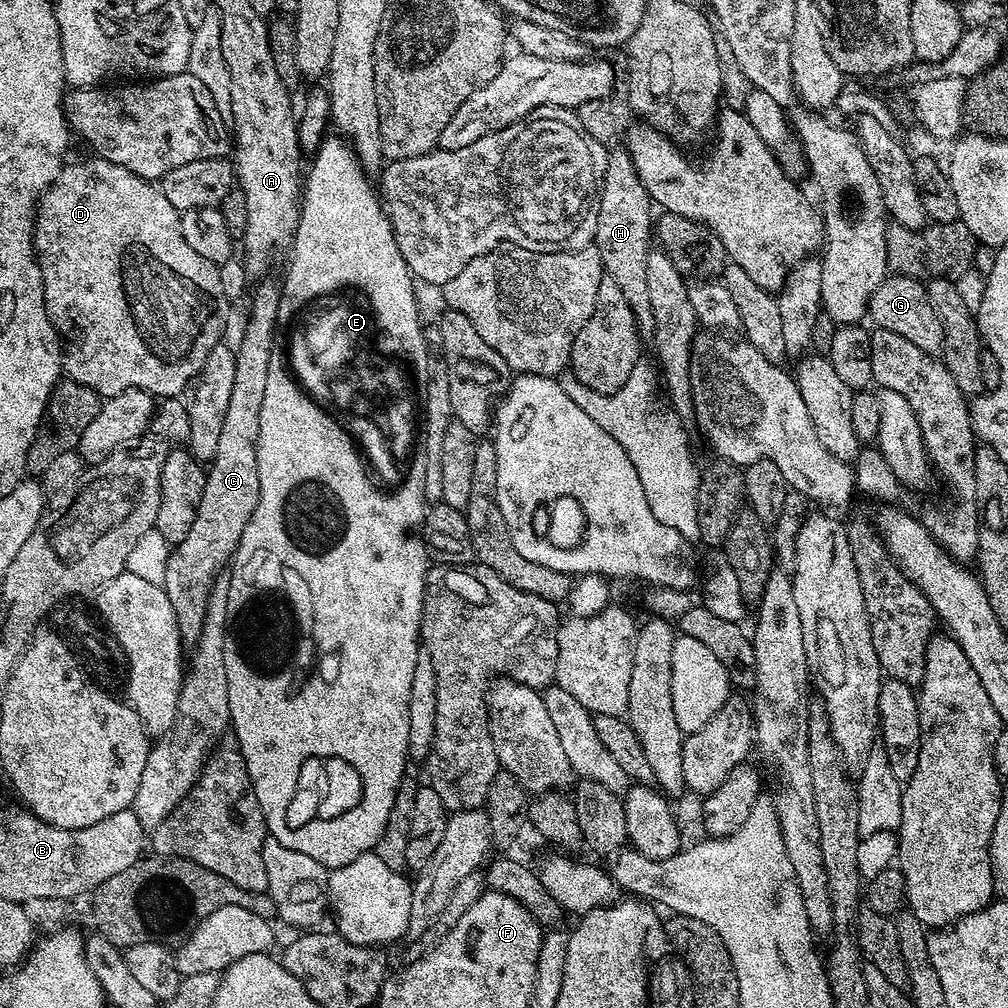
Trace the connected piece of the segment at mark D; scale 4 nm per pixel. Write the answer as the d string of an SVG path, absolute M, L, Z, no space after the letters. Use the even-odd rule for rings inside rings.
M91 159L80 160L77 164L65 163L58 178L44 191L39 204L36 205L36 261L42 270L46 314L56 328L56 335L62 341L63 371L67 379L82 386L90 386L90 390L94 390L102 398L122 394L131 388L140 388L143 392L152 393L156 398L179 397L188 383L202 370L210 350L214 350L214 346L221 343L223 336L220 335L228 324L230 301L222 290L220 269L214 262L202 258L202 254L198 254L191 246L186 246L186 238L182 238L180 213L174 206L170 206L166 194L161 192L153 181L143 180L138 174L126 170L126 166L118 166L109 160Z

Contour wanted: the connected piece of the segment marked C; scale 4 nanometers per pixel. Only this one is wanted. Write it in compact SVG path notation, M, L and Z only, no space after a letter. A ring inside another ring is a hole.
M261 279L257 283L261 284L257 286L256 293L255 288L251 293L252 310L244 324L244 337L241 338L240 345L235 345L234 348L236 361L234 386L230 389L230 406L222 421L222 430L218 433L218 450L206 468L206 486L202 490L202 502L198 502L198 514L190 525L186 538L182 538L182 542L175 544L168 553L162 587L166 598L170 598L170 606L174 606L180 637L185 642L194 642L198 634L202 634L202 622L216 577L225 571L232 555L236 553L242 530L246 530L246 522L250 522L250 514L254 514L254 506L258 506L258 418L262 414L262 398L266 394L266 370L270 370L270 354L276 345L276 323L280 305L280 284L268 279Z

